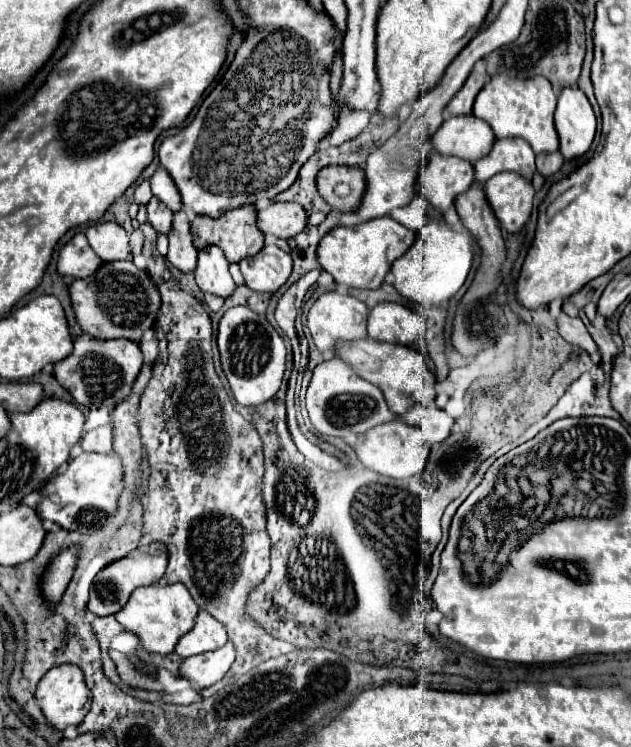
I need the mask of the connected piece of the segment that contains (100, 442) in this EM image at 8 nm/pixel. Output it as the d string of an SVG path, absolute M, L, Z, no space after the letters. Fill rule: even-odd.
M104 424L100 428L94 428L82 436L80 442L84 452L100 452L110 454L112 452L112 426Z

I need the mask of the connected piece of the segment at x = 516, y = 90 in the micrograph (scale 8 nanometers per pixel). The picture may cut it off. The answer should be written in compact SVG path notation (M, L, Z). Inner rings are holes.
M496 74L480 92L474 102L474 114L490 122L496 138L518 136L528 140L536 154L558 150L558 132L554 126L556 94L552 84L542 76L532 78L512 78L506 74Z

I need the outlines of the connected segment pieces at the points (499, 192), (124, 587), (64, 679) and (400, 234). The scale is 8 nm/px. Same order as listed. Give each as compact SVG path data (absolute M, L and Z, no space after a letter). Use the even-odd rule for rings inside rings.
M500 172L486 180L486 196L502 222L502 230L520 232L532 212L532 182L516 172Z
M152 542L150 546L142 546L136 548L134 552L130 552L126 558L112 562L110 566L106 566L100 574L96 574L94 584L90 588L90 600L88 600L88 610L96 616L108 616L108 614L116 614L118 610L124 608L124 604L128 602L130 594L134 592L134 588L138 586L146 586L146 584L154 584L158 582L168 566L168 554L166 554L166 546L162 542Z
M60 664L50 668L38 684L36 698L40 700L40 708L48 718L48 724L58 730L64 730L68 726L78 726L86 716L86 712L90 710L90 702L92 702L92 694L90 688L86 686L84 674L74 664Z
M390 216L374 218L356 226L338 226L330 230L318 244L318 262L334 276L336 284L348 288L380 288L392 262L414 244L414 238L416 232L392 220Z

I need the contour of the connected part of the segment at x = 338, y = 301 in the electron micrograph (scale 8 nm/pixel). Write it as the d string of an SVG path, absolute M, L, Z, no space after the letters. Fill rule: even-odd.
M330 290L318 296L318 300L312 304L308 312L308 328L314 338L314 344L318 346L320 352L334 350L336 340L356 340L366 336L366 318L368 318L368 308L362 300L354 298L352 294L344 290Z

